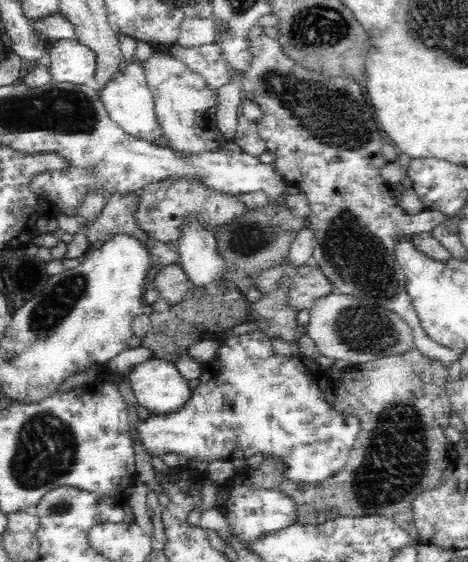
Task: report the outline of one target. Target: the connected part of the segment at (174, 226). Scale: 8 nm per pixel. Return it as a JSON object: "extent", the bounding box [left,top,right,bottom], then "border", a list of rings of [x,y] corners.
{"extent":[136,180,246,244],"border":[[[162,180],[142,189],[140,195],[142,202],[136,212],[136,221],[148,233],[150,241],[160,239],[160,241],[174,241],[177,244],[181,222],[190,212],[200,215],[200,220],[214,232],[216,227],[221,227],[246,210],[246,206],[237,199],[237,195],[210,190],[203,184],[187,180],[176,180],[176,182]]]}

